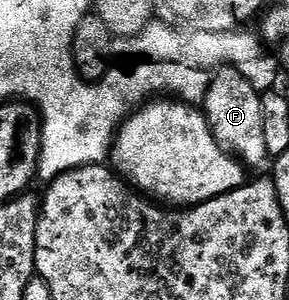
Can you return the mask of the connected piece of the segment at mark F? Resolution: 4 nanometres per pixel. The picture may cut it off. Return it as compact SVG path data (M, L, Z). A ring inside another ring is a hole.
M223 67L210 80L204 102L206 122L222 148L233 153L247 168L260 167L270 156L265 146L262 93L240 75L240 71Z

